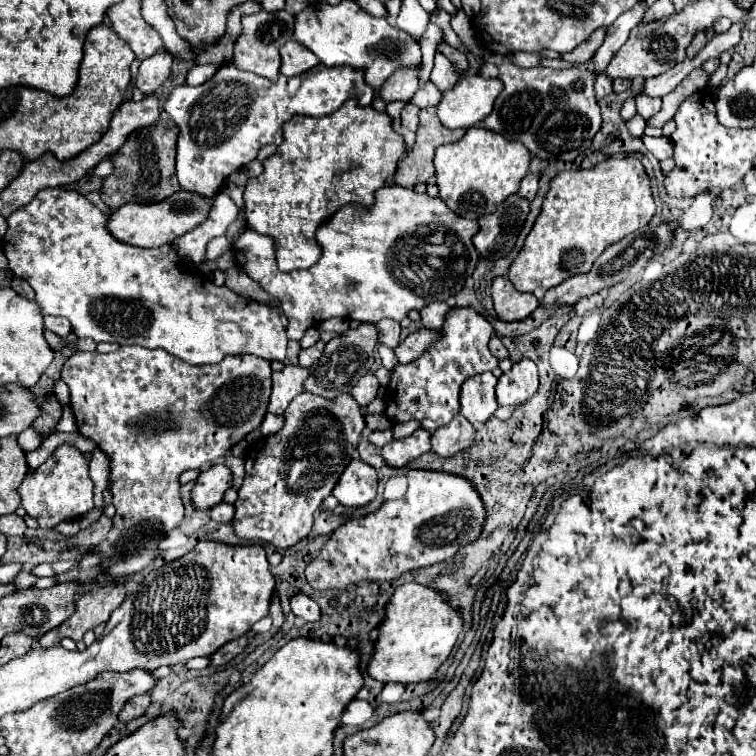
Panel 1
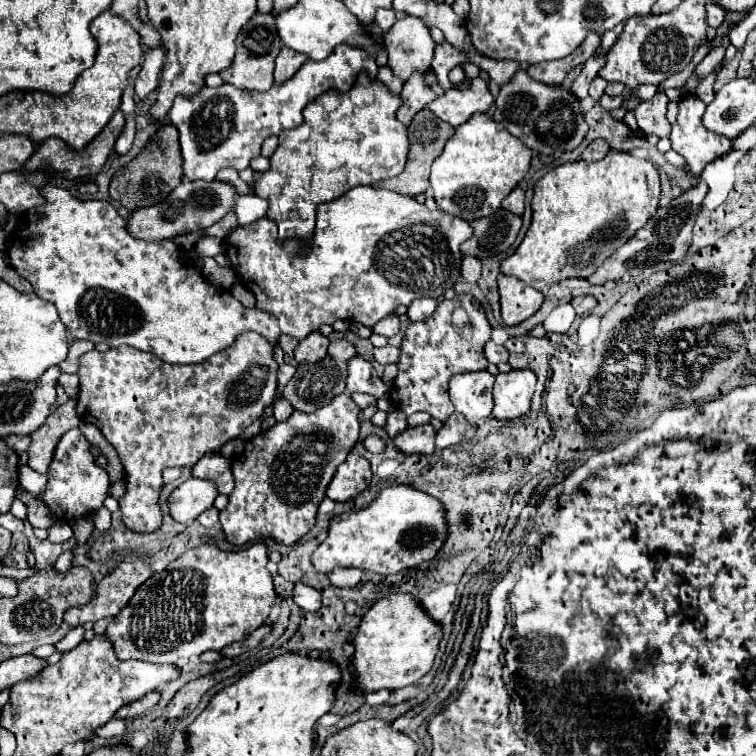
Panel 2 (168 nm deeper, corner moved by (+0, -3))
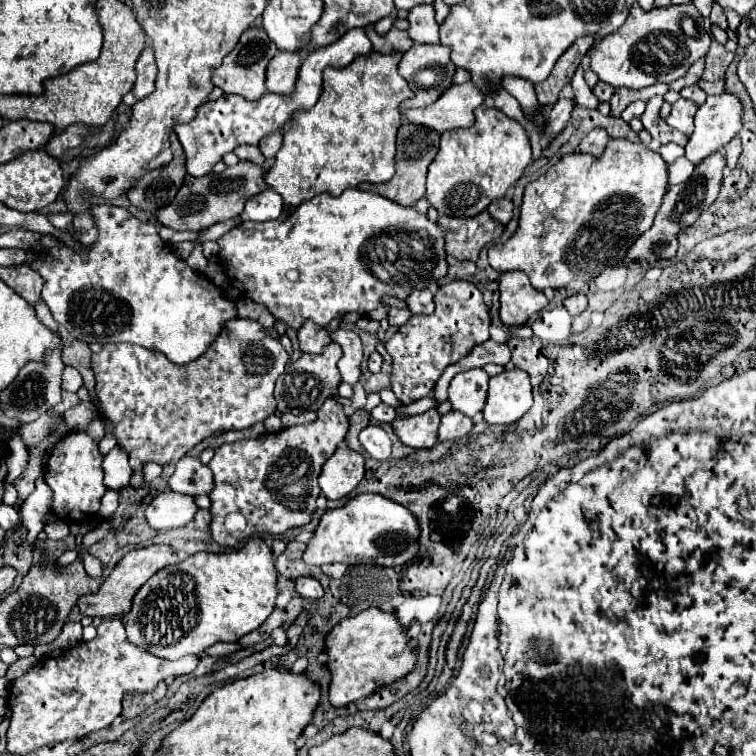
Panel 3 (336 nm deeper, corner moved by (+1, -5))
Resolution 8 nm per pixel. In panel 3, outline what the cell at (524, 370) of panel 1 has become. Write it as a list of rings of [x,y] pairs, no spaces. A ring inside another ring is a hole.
[[[510,370],[490,378],[482,416],[488,424],[512,424],[532,406],[532,386],[524,370]]]

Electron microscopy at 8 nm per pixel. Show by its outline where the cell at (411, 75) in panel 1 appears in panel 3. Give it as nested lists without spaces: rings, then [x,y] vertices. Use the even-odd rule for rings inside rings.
[[[414,6],[414,10],[410,10],[408,34],[416,44],[438,44],[438,22],[434,16],[434,6]]]

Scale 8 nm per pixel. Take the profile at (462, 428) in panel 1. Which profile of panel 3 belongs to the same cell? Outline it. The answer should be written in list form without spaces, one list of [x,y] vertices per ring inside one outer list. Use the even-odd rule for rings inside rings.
[[[450,410],[448,414],[442,416],[442,424],[440,424],[440,432],[438,432],[438,440],[456,440],[462,438],[470,432],[472,428],[472,420],[466,418],[464,414],[458,414],[458,410]]]

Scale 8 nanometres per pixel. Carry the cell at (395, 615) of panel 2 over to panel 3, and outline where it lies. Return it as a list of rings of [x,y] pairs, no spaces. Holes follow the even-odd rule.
[[[366,608],[358,616],[342,618],[326,634],[324,652],[328,654],[326,668],[332,674],[328,700],[334,708],[364,700],[376,690],[376,686],[384,686],[406,676],[416,664],[416,654],[408,644],[404,628],[392,612],[382,612],[380,608]]]

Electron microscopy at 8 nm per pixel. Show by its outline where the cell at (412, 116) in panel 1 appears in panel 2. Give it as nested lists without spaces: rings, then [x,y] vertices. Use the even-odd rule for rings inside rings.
[[[423,74],[411,76],[411,78],[405,82],[401,96],[403,96],[403,104],[401,104],[401,108],[397,110],[397,120],[399,120],[403,126],[409,126],[411,120],[413,120],[413,116],[415,116],[419,110],[423,110],[431,100],[437,98],[437,96],[425,86]]]

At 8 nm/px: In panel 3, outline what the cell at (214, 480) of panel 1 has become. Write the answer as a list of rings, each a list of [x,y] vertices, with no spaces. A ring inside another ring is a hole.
[[[166,490],[148,504],[144,516],[150,528],[162,532],[162,530],[188,526],[194,520],[196,512],[198,512],[198,506],[194,504],[192,496]]]

